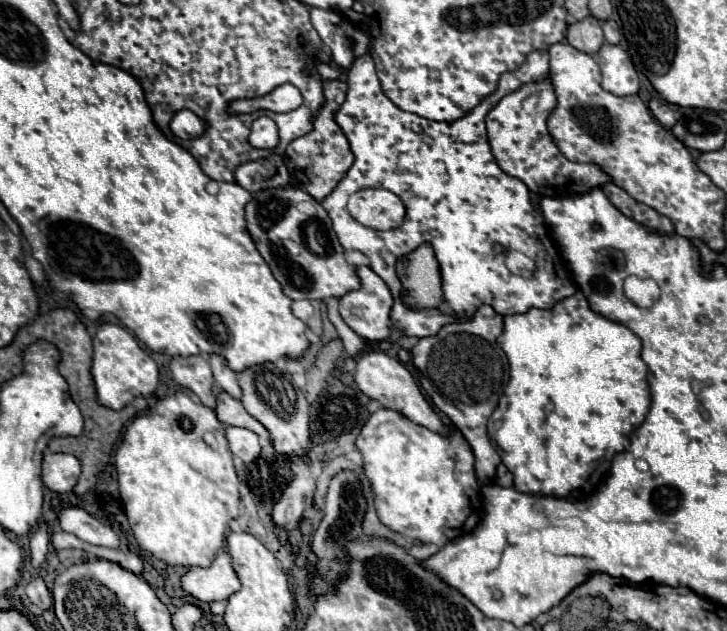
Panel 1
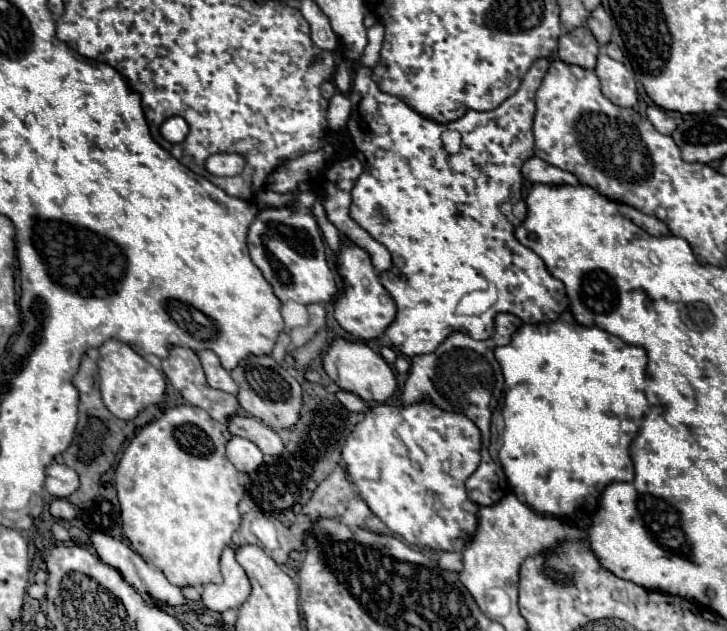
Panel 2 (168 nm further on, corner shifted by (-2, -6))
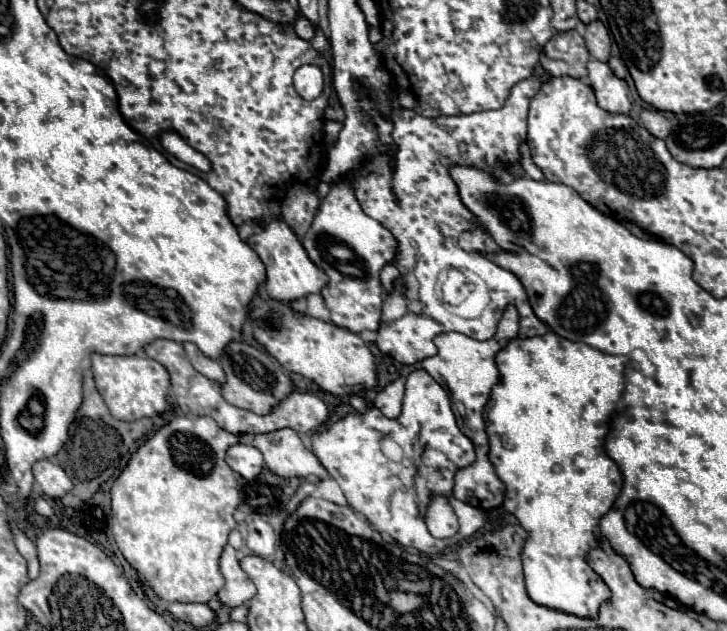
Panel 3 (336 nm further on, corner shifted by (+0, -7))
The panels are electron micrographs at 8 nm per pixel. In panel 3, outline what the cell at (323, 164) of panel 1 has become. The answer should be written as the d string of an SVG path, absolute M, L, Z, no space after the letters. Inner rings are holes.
M389 264L389 266L383 268L383 272L381 272L381 284L383 284L383 288L385 288L387 294L391 294L391 292L395 290L395 280L397 280L399 276L401 276L401 274L399 274L399 270L397 270L393 264Z

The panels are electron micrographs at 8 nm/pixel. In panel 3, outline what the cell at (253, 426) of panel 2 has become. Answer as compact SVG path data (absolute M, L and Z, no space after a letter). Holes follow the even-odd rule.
M277 430L277 432L269 432L269 434L243 434L239 436L243 444L255 446L257 450L261 450L267 468L283 478L307 478L307 476L315 476L317 480L325 480L327 478L327 470L321 466L321 462L317 460L317 456L307 450L299 438L299 434L295 430Z

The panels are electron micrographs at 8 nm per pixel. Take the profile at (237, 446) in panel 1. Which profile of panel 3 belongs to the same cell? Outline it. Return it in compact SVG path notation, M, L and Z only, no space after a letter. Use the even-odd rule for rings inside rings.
M235 444L227 450L227 464L245 480L253 480L263 468L263 454L255 446Z

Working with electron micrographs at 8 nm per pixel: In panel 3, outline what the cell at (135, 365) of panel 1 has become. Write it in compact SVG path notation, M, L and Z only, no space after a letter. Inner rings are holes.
M91 356L91 370L95 378L95 386L103 396L113 418L123 422L133 422L139 418L153 418L163 414L167 408L167 392L169 392L169 372L157 360L141 358L141 356Z

